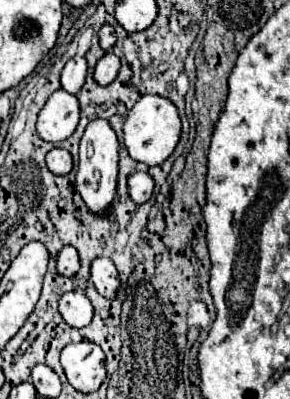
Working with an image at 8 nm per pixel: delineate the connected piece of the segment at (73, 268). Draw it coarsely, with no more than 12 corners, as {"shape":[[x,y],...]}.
{"shape":[[63,247],[57,271],[73,277],[81,267],[75,247]]}

